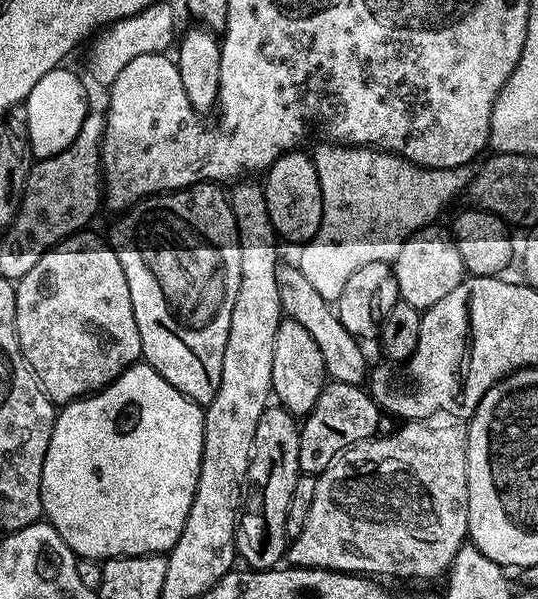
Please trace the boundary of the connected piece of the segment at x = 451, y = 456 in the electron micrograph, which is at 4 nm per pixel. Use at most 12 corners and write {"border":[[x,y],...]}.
{"border":[[407,422],[318,473],[288,565],[439,576],[467,433]]}

